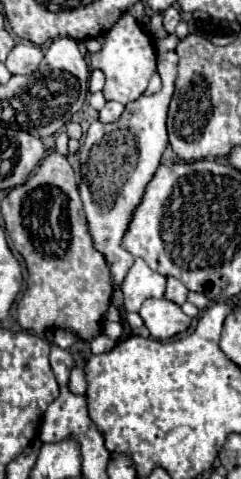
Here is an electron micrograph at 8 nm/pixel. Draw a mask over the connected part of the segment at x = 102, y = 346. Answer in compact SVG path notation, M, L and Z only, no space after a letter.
M101 333L98 335L94 341L91 343L91 352L93 354L102 354L110 351L115 347L116 343L112 341L109 337Z

